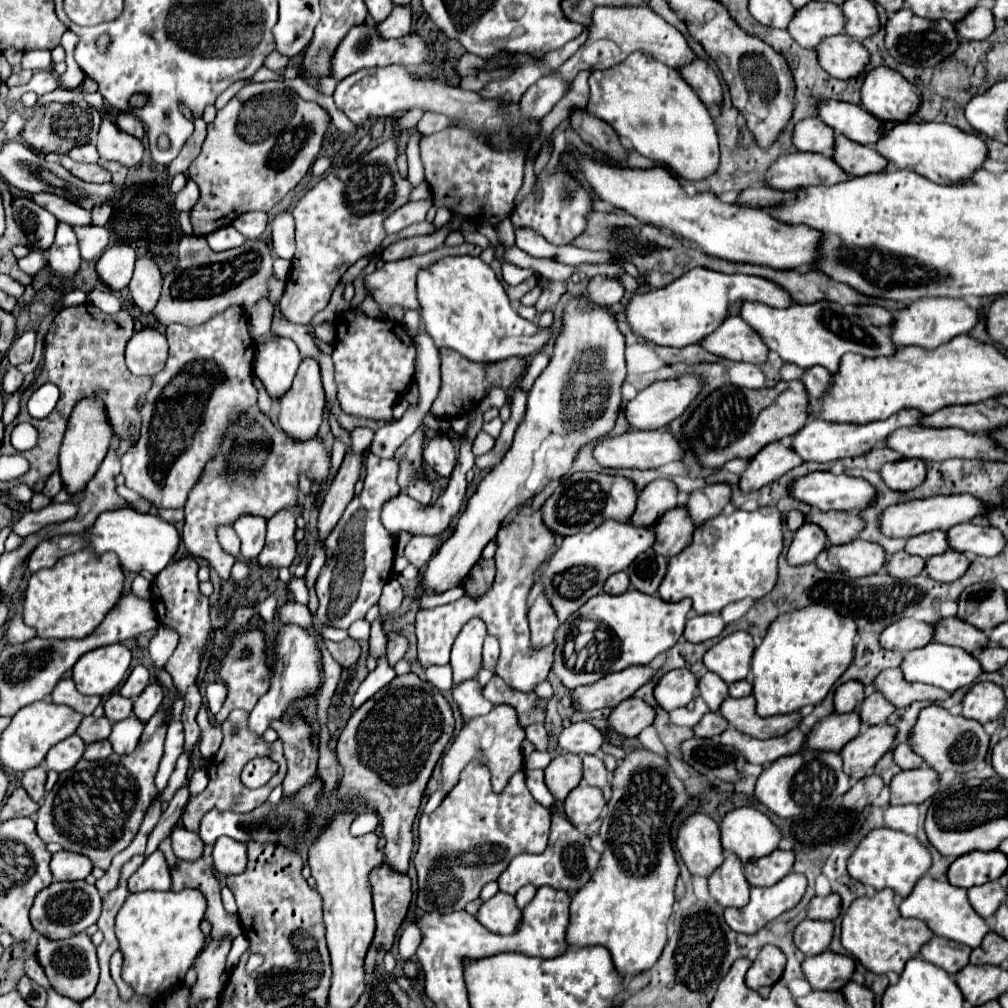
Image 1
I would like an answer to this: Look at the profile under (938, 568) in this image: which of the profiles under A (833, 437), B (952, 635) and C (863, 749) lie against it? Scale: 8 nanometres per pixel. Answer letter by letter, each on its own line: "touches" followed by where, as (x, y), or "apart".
A: apart
B: apart
C: apart

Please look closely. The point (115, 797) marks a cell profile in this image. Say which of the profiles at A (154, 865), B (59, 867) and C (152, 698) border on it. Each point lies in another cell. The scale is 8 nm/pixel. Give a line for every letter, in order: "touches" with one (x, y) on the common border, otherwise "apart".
A: apart
B: touches (80, 854)
C: touches (152, 716)

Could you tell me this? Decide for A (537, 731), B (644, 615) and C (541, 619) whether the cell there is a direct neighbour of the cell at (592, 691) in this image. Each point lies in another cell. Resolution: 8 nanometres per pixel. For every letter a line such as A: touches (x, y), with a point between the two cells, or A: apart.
A: apart
B: touches (618, 670)
C: apart

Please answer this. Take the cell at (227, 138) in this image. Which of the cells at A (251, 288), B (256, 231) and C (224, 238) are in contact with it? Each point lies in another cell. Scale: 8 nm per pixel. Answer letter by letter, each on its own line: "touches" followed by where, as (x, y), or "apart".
A: touches (199, 235)
B: touches (248, 211)
C: touches (218, 228)

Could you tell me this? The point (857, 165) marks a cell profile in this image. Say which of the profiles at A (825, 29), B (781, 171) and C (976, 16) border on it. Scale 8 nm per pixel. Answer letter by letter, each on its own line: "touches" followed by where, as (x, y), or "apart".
A: apart
B: touches (840, 166)
C: apart

